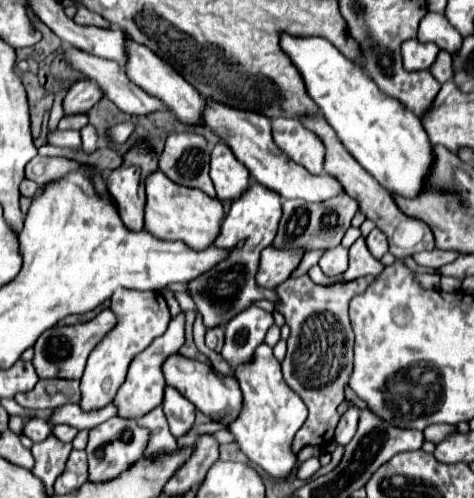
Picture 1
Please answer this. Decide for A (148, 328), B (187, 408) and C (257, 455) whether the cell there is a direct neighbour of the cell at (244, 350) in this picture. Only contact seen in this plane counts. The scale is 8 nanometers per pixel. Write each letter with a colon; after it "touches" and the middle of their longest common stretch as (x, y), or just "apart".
A: apart
B: apart
C: touches (251, 359)

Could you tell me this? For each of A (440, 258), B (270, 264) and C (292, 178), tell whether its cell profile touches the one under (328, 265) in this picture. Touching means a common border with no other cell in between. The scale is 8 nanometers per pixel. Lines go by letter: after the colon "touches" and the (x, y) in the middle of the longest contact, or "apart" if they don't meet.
A: apart
B: apart
C: apart

